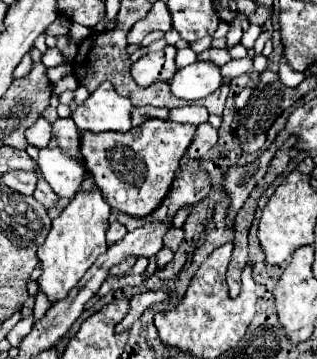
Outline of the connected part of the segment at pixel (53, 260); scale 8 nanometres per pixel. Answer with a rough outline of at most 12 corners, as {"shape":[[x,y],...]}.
{"shape":[[97,187],[53,219],[39,291],[67,297],[107,251],[111,207]]}

